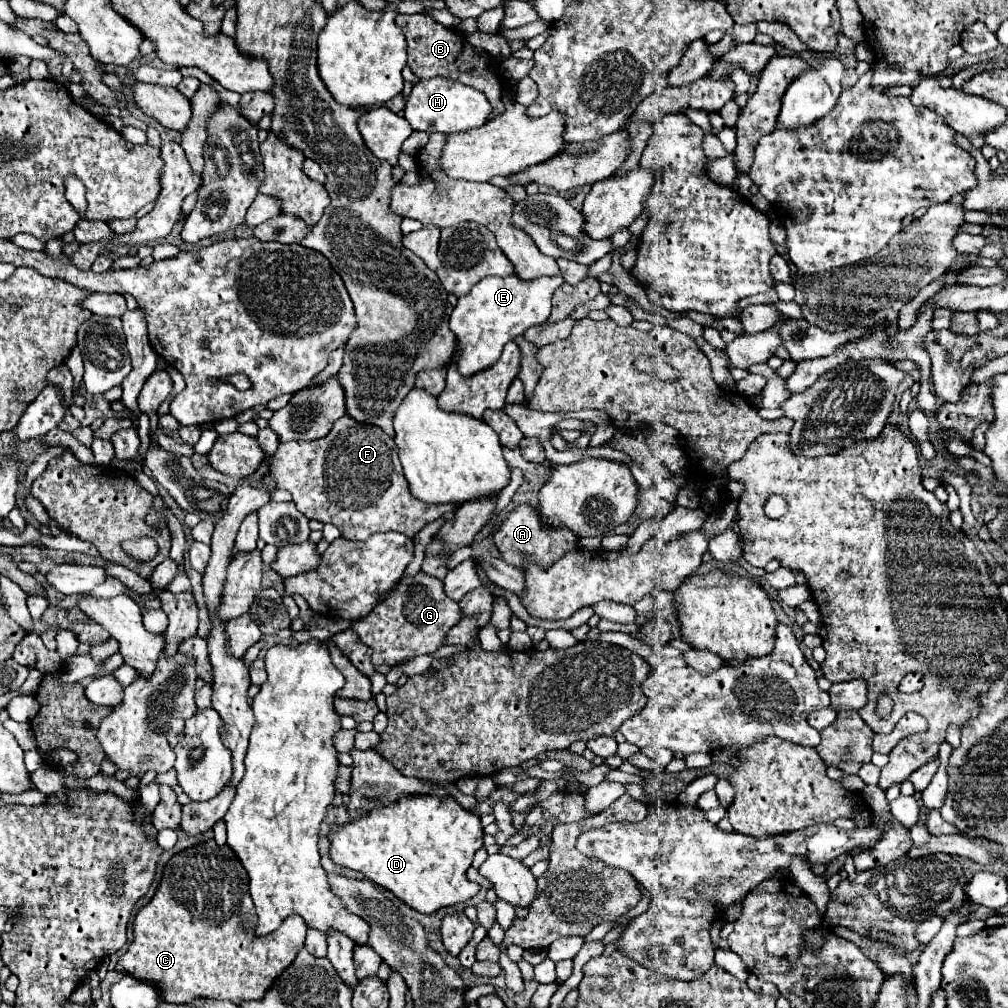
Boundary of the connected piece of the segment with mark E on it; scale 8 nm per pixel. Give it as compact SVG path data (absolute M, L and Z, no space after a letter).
M515 273L509 277L487 277L477 281L473 289L459 299L449 317L449 327L457 335L457 349L461 349L461 359L457 361L461 375L471 375L491 367L501 357L507 341L523 335L527 327L547 321L553 309L553 293L563 283L563 273L531 281L515 277Z

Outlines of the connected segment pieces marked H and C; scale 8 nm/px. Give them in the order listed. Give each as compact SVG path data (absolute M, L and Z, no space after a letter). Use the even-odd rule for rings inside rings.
M431 77L421 79L413 85L407 105L405 105L405 119L417 131L425 133L461 133L475 129L475 125L485 125L491 113L491 105L485 93L463 85L461 81L447 79L447 77Z
M215 839L201 841L173 855L163 869L163 879L153 899L137 911L133 921L133 941L119 957L117 971L125 971L137 979L147 979L163 985L167 1003L191 1003L195 997L227 999L239 1003L243 999L259 999L271 987L271 981L295 959L305 943L307 925L303 917L291 915L275 933L267 937L255 935L255 905L247 893L249 877L243 863L229 845L217 845Z

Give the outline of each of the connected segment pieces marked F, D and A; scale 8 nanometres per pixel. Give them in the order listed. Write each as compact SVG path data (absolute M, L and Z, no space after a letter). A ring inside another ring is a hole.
M349 415L335 421L333 429L323 439L281 443L273 457L273 471L269 473L277 489L287 489L293 495L297 509L307 519L333 523L341 529L341 537L347 537L351 541L365 541L373 533L387 533L387 531L399 531L407 537L415 537L425 525L443 517L445 513L453 513L459 507L459 503L427 505L417 497L413 497L397 457L397 445L393 437L387 435L377 425L357 423Z
M403 795L399 801L389 805L379 805L379 809L371 809L369 813L361 813L357 819L349 819L347 823L337 825L335 835L331 839L331 859L337 865L361 871L371 881L383 885L391 893L395 893L401 901L421 913L433 913L441 907L459 905L479 889L475 883L465 877L465 871L471 865L471 859L479 847L483 847L483 827L477 815L455 803L451 797L439 795Z
M521 503L517 505L513 511L507 513L507 517L499 523L497 533L493 535L495 545L501 553L501 557L515 565L515 567L523 567L523 555L531 555L539 565L547 567L553 561L557 561L559 557L563 557L563 553L577 549L577 539L575 535L565 527L565 525L557 525L557 527L549 527L541 521L541 513L537 507L531 507L529 503Z

